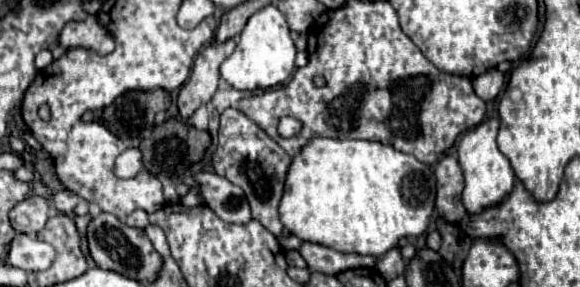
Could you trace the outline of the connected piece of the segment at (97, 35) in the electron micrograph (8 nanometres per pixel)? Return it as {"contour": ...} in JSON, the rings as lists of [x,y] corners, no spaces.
{"contour":[[[86,16],[82,22],[68,22],[58,42],[62,48],[84,46],[100,54],[110,54],[114,50],[112,34],[98,24],[96,16]]]}

